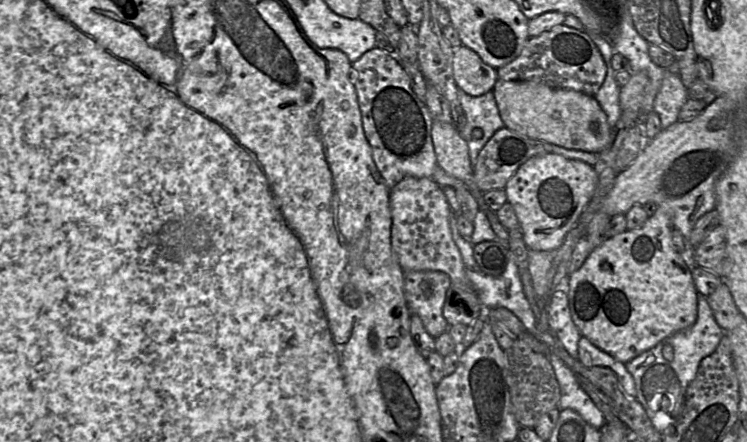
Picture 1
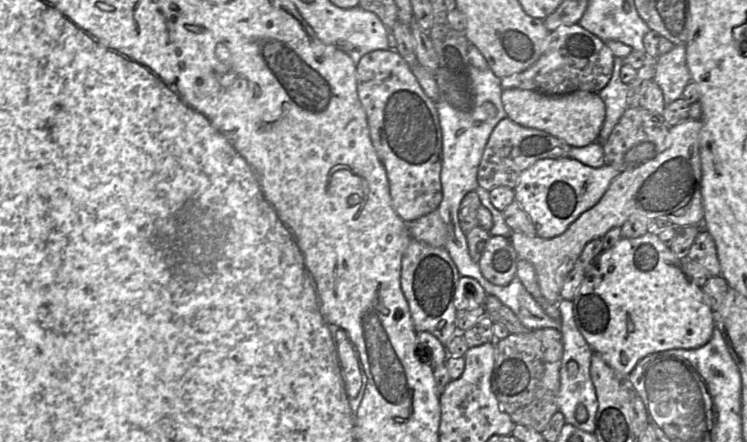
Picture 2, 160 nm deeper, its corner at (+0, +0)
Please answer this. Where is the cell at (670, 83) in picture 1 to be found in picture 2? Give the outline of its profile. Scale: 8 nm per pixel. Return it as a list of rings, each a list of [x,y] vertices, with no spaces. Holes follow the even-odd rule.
[[[685,44],[674,45],[669,52],[661,54],[657,58],[653,81],[662,90],[665,106],[682,97],[685,86],[692,81],[686,63]]]

